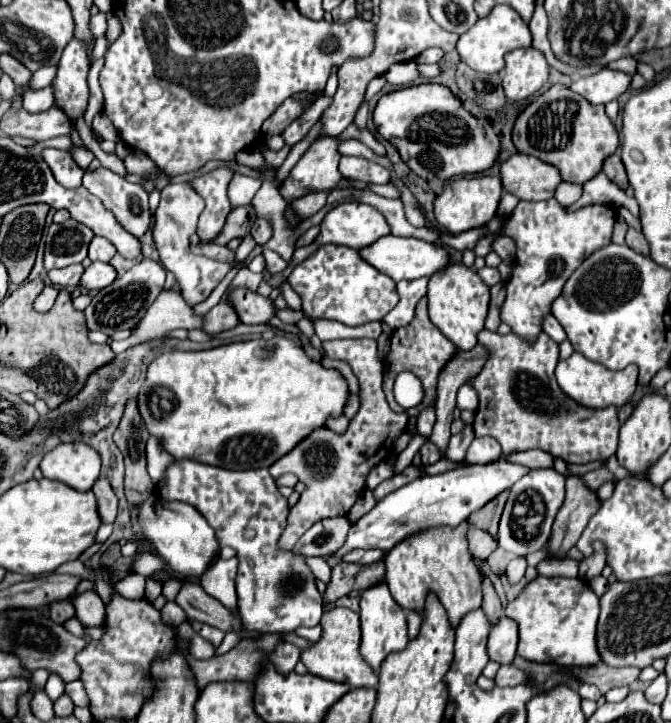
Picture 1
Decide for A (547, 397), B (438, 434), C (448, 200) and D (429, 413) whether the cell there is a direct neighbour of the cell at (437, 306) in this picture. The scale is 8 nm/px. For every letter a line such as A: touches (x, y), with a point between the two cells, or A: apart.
A: touches (476, 335)
B: touches (466, 349)
C: apart
D: apart

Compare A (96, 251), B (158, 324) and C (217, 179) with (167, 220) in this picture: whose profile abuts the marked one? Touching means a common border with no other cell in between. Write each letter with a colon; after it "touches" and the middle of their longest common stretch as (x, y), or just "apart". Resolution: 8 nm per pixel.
A: apart
B: touches (185, 299)
C: touches (204, 203)

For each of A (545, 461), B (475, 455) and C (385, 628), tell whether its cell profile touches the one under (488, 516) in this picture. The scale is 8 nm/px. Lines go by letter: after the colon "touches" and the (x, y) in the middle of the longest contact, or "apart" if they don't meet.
A: apart
B: apart
C: apart

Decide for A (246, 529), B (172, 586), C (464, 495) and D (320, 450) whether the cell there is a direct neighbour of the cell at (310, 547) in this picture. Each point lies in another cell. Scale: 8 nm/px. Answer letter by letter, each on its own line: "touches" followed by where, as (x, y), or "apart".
A: touches (297, 554)
B: apart
C: touches (342, 542)
D: touches (312, 524)

